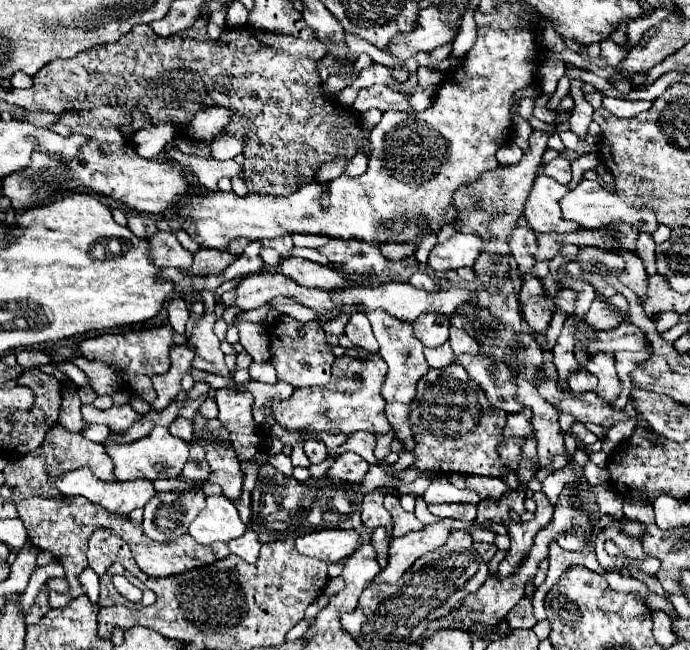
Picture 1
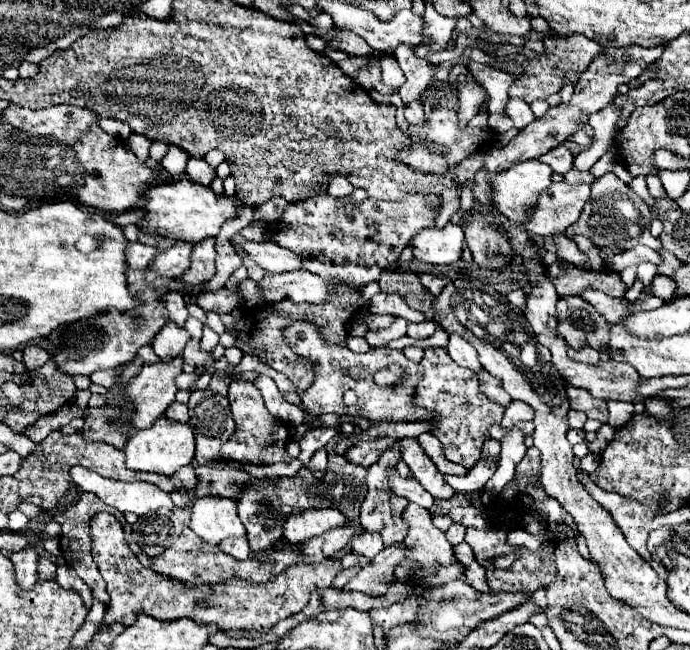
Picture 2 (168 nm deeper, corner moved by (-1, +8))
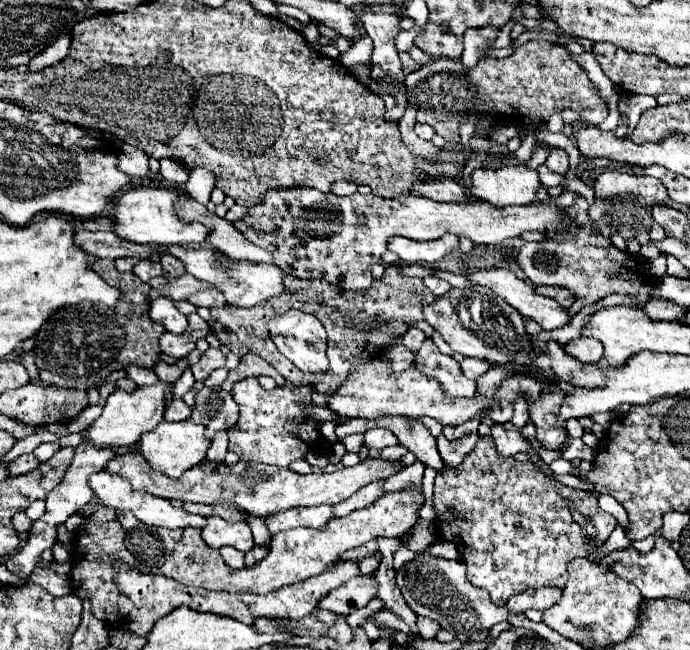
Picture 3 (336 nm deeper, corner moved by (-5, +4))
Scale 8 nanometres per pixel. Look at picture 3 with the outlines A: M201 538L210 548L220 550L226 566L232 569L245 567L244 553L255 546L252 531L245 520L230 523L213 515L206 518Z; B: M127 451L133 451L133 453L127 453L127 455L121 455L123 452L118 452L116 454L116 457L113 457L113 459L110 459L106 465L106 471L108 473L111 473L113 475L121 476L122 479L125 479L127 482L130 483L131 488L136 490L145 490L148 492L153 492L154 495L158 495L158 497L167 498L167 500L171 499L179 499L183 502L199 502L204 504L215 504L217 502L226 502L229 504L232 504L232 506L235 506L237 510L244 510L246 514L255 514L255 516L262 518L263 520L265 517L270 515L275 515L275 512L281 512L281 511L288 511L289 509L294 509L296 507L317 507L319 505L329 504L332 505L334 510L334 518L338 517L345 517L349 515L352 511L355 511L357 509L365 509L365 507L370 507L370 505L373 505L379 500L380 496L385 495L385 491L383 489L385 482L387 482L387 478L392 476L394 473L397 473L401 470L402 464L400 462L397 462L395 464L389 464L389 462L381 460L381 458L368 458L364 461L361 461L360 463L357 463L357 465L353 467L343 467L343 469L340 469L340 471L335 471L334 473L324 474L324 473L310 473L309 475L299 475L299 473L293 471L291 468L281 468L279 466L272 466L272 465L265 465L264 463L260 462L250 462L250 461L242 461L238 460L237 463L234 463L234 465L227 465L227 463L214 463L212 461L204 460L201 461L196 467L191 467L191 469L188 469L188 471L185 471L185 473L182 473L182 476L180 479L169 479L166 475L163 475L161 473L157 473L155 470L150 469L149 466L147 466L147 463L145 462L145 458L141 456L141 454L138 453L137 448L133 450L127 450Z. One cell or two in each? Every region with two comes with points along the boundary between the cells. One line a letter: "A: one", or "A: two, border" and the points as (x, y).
A: two, border (220, 550), (223, 546), (229, 545), (243, 554)
B: two, border (386, 478), (381, 477), (368, 482), (332, 506)

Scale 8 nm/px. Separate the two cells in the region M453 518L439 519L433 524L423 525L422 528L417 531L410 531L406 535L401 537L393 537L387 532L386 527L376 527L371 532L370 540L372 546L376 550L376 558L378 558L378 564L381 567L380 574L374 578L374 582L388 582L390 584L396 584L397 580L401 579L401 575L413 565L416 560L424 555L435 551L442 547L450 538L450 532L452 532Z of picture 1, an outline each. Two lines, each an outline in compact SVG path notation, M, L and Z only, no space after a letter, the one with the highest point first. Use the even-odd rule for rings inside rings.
M453 518L439 519L401 537L393 537L388 549L388 566L381 568L374 582L396 584L401 575L424 555L442 547L450 538Z
M376 527L371 532L370 540L372 546L376 550L376 558L378 558L378 564L381 568L388 566L388 549L390 547L390 542L392 541L392 536L387 532L386 527Z

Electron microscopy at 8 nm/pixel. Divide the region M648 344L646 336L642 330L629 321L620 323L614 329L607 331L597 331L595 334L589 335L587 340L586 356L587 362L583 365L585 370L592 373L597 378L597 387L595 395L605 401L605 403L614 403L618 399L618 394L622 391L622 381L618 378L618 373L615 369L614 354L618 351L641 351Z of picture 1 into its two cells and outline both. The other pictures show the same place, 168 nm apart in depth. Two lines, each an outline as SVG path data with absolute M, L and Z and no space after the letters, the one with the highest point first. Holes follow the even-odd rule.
M625 320L614 329L601 330L589 335L586 352L615 354L617 351L641 351L647 344L644 332Z
M586 352L586 356L587 362L583 368L597 378L595 395L605 403L614 403L618 399L619 392L622 391L622 381L618 378L614 365L615 355L604 352L595 354Z

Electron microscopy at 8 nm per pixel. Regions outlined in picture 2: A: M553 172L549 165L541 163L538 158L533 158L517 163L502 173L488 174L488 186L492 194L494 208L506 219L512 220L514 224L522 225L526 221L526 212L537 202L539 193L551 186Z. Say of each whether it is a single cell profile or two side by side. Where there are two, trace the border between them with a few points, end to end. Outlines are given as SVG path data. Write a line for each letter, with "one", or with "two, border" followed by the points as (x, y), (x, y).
A: one

